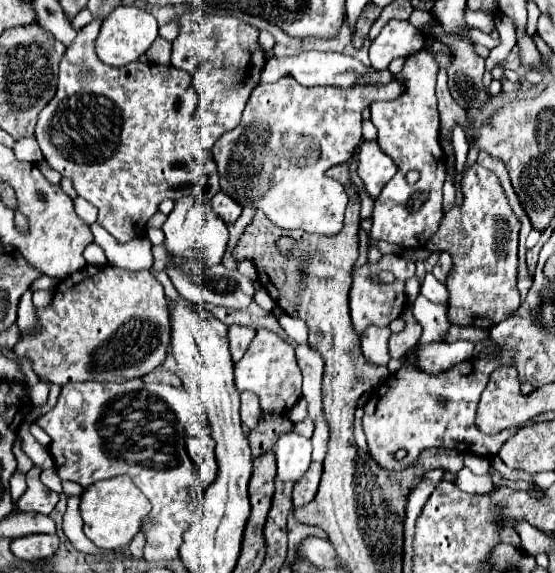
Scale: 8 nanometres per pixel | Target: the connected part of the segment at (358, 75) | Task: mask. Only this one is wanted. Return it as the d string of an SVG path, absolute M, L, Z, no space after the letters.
M303 51L299 55L291 55L291 57L271 57L267 59L265 67L263 67L263 83L271 83L277 81L281 77L293 77L299 85L303 87L315 87L315 85L335 85L335 87L349 87L355 85L359 81L393 81L393 75L389 71L383 73L375 73L375 69L365 67L361 61L349 57L349 55L341 55L341 53L319 53L319 51Z

